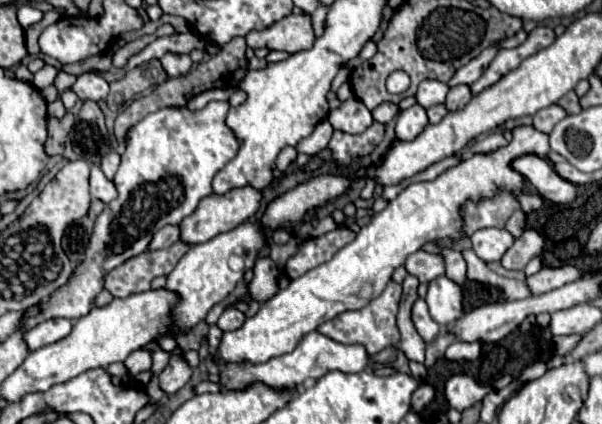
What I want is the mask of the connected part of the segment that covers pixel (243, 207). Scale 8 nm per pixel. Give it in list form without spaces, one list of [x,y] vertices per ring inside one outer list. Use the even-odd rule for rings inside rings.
[[[253,187],[233,189],[233,191],[225,193],[225,195],[209,195],[209,197],[205,197],[199,203],[199,207],[179,223],[181,241],[187,243],[187,245],[197,245],[197,243],[205,243],[205,241],[217,237],[219,233],[235,229],[239,223],[249,219],[259,209],[259,201],[261,201],[261,193],[255,191]]]

